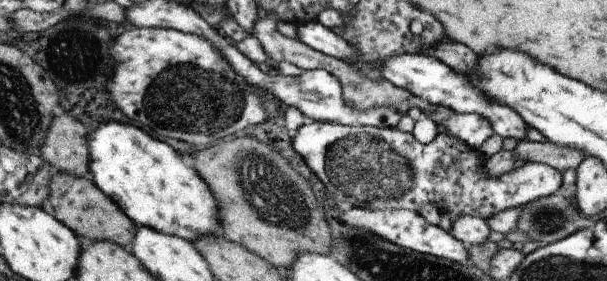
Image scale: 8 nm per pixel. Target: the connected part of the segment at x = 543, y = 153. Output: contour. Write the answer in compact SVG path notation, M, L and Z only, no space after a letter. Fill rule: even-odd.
M528 139L521 140L514 148L516 160L526 162L539 162L547 164L560 172L576 167L585 159L584 151L571 146L561 145L547 141L532 142Z

